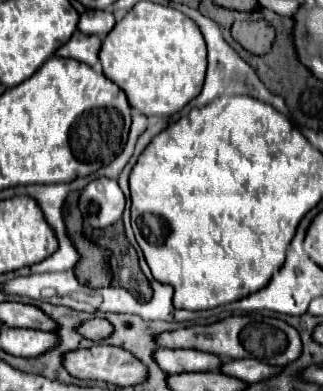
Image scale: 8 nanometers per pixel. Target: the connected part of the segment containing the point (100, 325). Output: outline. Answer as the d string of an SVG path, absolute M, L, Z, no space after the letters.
M91 318L91 320L81 322L81 326L77 328L77 332L81 336L93 340L93 342L99 342L99 340L107 338L113 332L113 326L107 320L103 320L103 318Z

